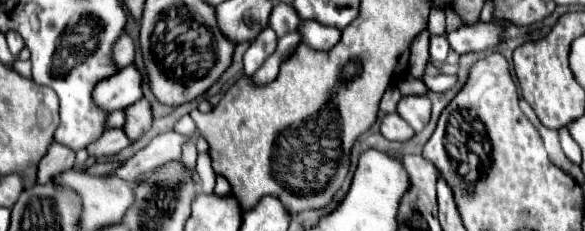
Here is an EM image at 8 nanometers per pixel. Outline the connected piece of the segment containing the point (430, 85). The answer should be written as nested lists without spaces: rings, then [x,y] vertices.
[[[424,76],[424,84],[428,88],[428,92],[446,92],[448,88],[452,88],[456,84],[456,76]]]

